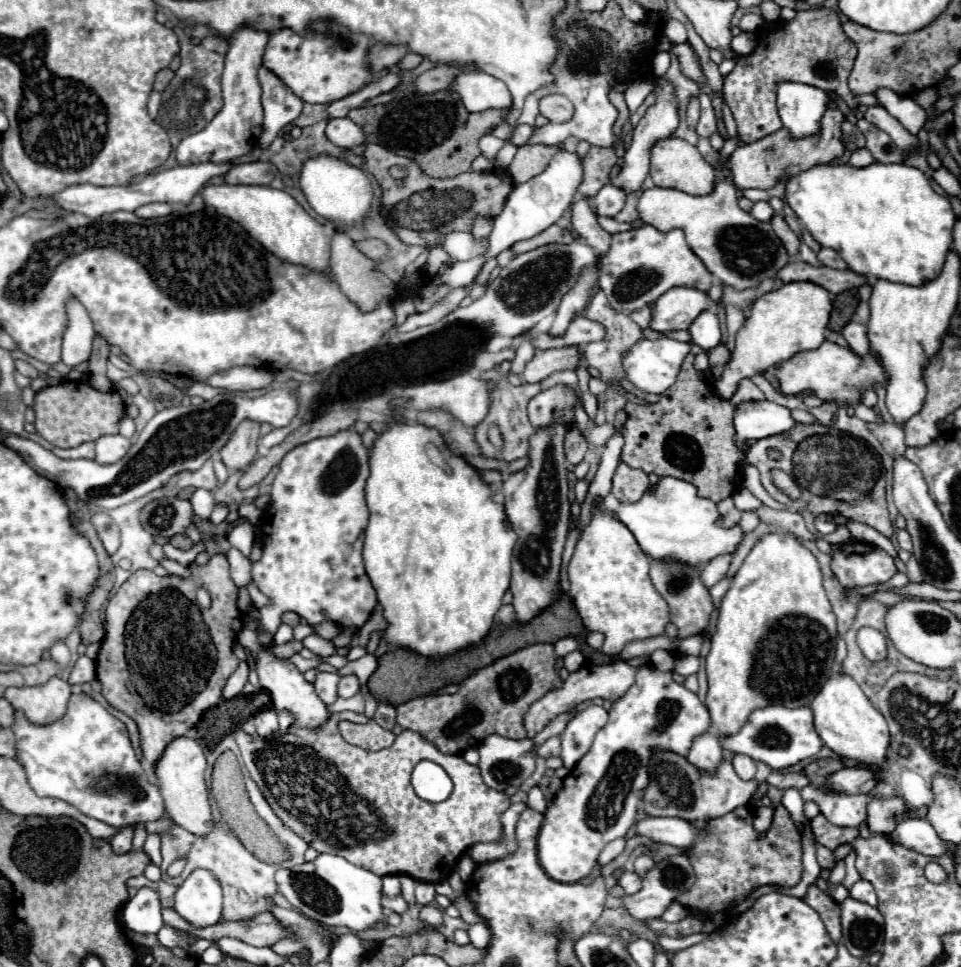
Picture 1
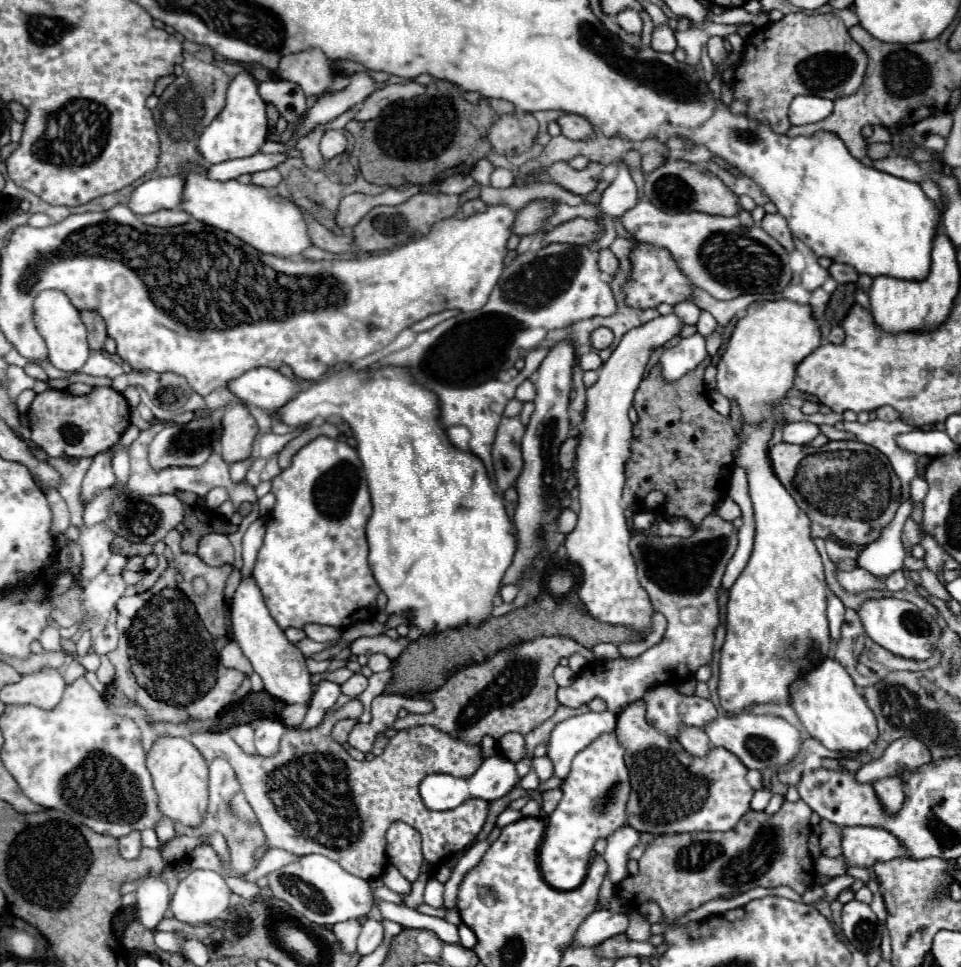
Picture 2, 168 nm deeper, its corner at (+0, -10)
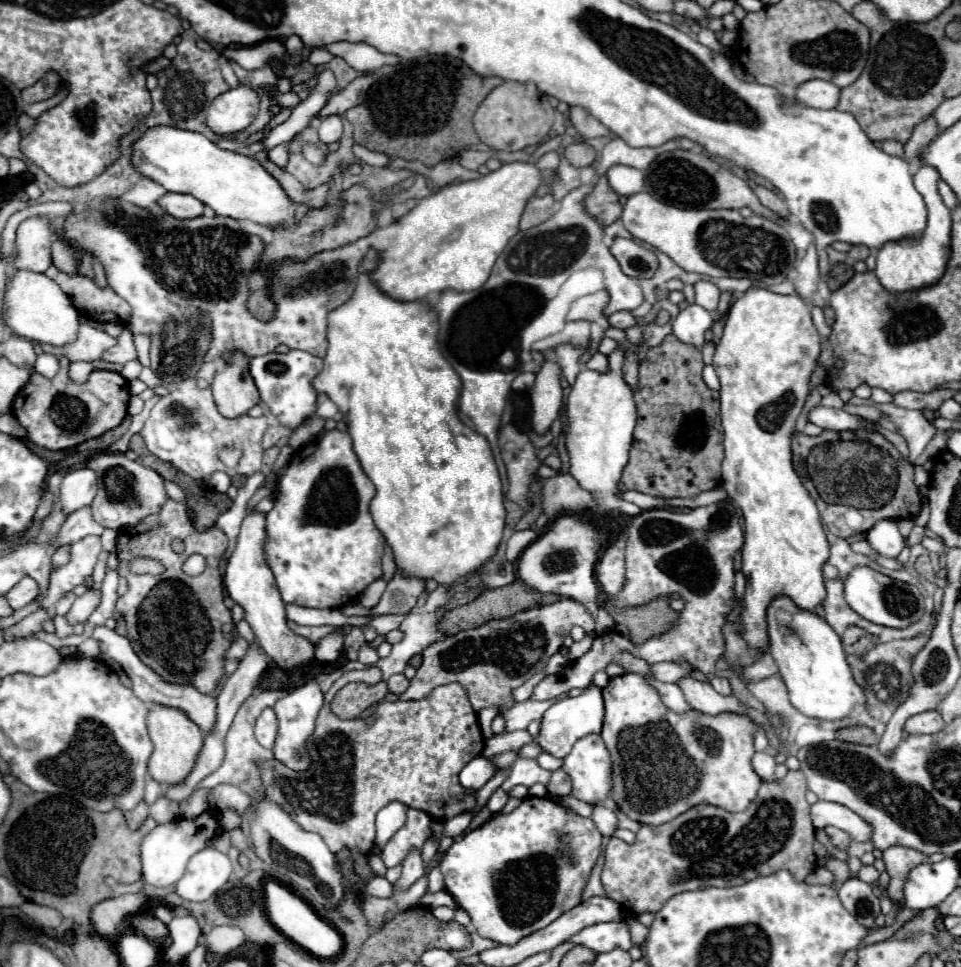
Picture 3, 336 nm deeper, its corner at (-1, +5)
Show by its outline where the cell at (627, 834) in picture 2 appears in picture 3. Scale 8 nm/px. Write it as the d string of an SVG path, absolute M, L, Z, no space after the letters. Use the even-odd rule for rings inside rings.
M597 805L597 807L593 807L593 821L595 821L597 829L601 831L601 835L605 835L605 837L613 837L615 835L615 829L617 829L615 811L609 811L609 809Z

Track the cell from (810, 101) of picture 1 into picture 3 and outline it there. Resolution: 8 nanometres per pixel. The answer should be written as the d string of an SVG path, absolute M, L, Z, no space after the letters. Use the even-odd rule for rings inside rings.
M811 79L799 85L797 89L797 103L815 107L815 109L833 109L839 101L839 87L831 81Z

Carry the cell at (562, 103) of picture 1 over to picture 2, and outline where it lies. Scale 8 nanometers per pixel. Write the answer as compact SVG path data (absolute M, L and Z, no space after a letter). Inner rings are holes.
M562 114L558 118L558 124L562 126L562 134L570 140L592 140L592 138L596 138L594 126L582 116Z

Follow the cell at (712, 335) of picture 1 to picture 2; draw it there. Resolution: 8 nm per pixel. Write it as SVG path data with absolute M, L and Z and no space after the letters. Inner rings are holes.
M702 310L696 328L698 328L698 332L700 332L702 336L708 336L708 334L712 334L712 332L718 328L718 322L716 322L716 318L714 318L710 312Z

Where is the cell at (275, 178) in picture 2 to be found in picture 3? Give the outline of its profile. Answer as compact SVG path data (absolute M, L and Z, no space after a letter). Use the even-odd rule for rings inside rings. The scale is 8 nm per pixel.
M279 145L279 147L271 149L271 151L267 153L267 157L269 157L269 161L273 161L277 167L285 167L289 153L287 153L287 147L285 147L285 145Z

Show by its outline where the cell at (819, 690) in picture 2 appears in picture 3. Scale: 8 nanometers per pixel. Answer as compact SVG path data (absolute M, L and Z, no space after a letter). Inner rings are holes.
M777 597L767 609L769 653L783 677L791 703L807 717L839 721L851 715L855 705L865 705L865 691L853 679L839 635L815 613L803 611L787 597Z

